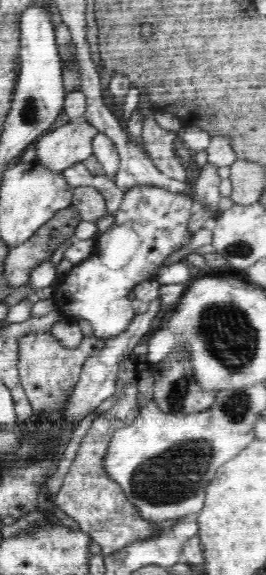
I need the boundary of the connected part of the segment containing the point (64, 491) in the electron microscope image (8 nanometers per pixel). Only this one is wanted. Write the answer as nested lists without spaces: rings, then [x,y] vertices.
[[[125,358],[124,362],[120,364],[115,384],[116,404],[92,422],[92,426],[80,442],[79,451],[69,472],[65,474],[61,490],[53,499],[56,508],[77,521],[81,532],[89,535],[91,540],[101,546],[104,556],[115,554],[133,542],[149,541],[165,534],[159,528],[158,522],[149,522],[137,513],[137,506],[129,501],[120,484],[110,478],[105,470],[108,444],[111,442],[113,434],[116,430],[133,422],[135,416],[138,415],[137,392],[139,392],[139,388],[137,388],[137,384],[139,384],[139,372],[135,370],[133,360]]]

